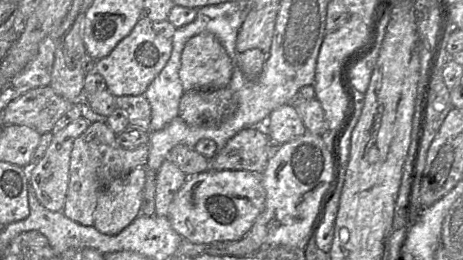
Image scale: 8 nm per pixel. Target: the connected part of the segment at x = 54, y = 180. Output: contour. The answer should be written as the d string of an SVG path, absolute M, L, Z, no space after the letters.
M84 117L67 125L64 129L54 134L45 154L38 164L30 169L30 184L34 189L39 203L49 211L59 212L64 208L69 185L70 158L74 141L89 126L90 122Z

